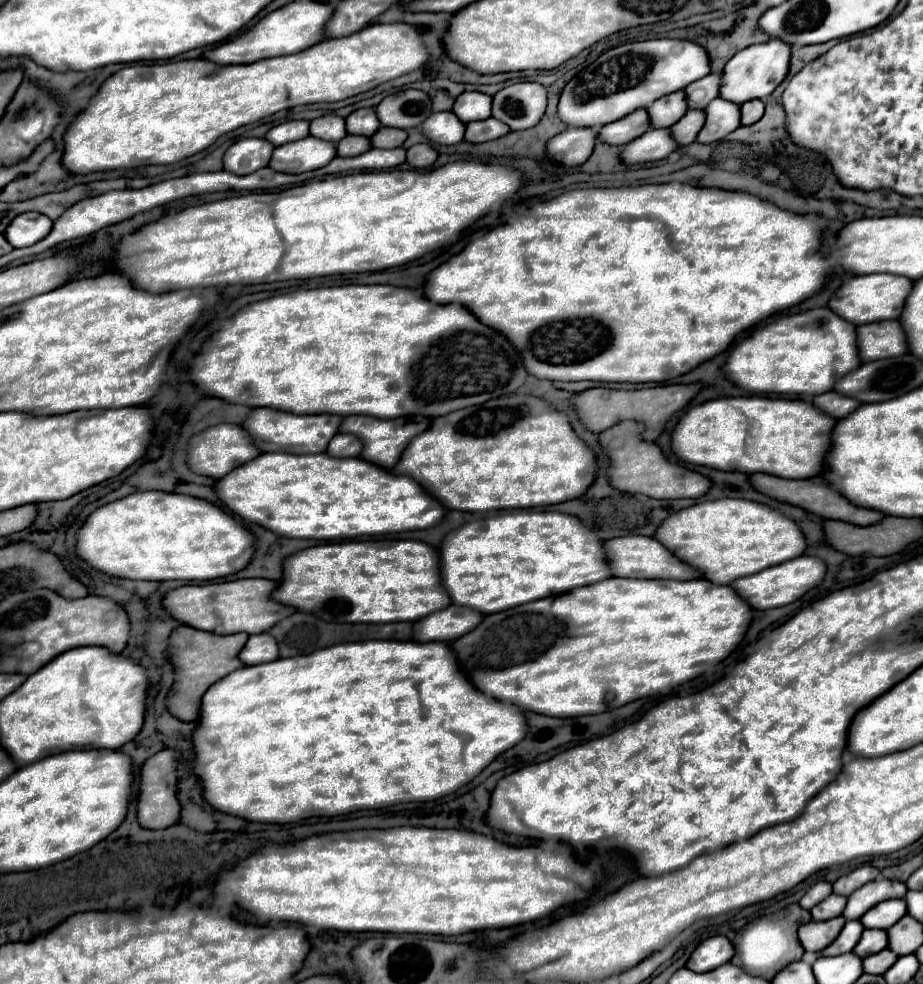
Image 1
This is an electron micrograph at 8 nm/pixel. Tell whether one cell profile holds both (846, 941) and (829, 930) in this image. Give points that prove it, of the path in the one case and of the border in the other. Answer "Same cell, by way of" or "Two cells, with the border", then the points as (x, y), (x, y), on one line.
Two cells, with the border (814, 955), (821, 953), (825, 948), (829, 947), (829, 944), (832, 944), (837, 939), (841, 930), (845, 927), (846, 921)

